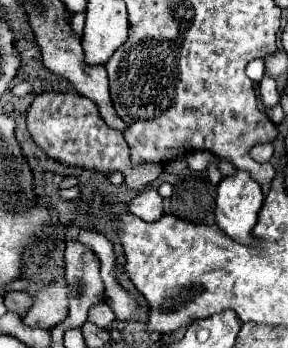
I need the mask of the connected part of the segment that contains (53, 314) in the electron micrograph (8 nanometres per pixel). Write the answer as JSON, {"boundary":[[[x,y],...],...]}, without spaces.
{"boundary":[[[58,277],[54,283],[44,287],[36,295],[36,305],[27,312],[26,326],[48,329],[64,321],[68,315],[68,295],[66,279]]]}

